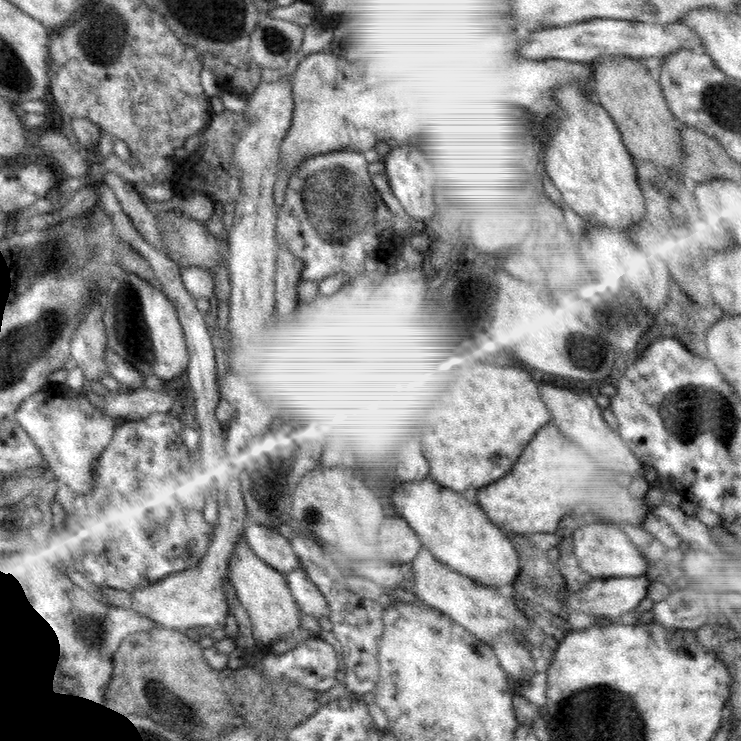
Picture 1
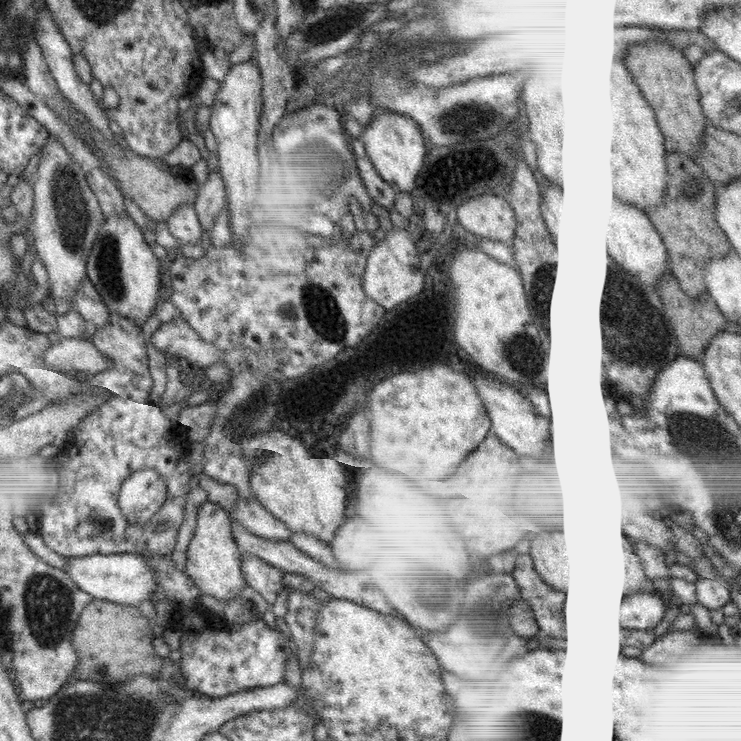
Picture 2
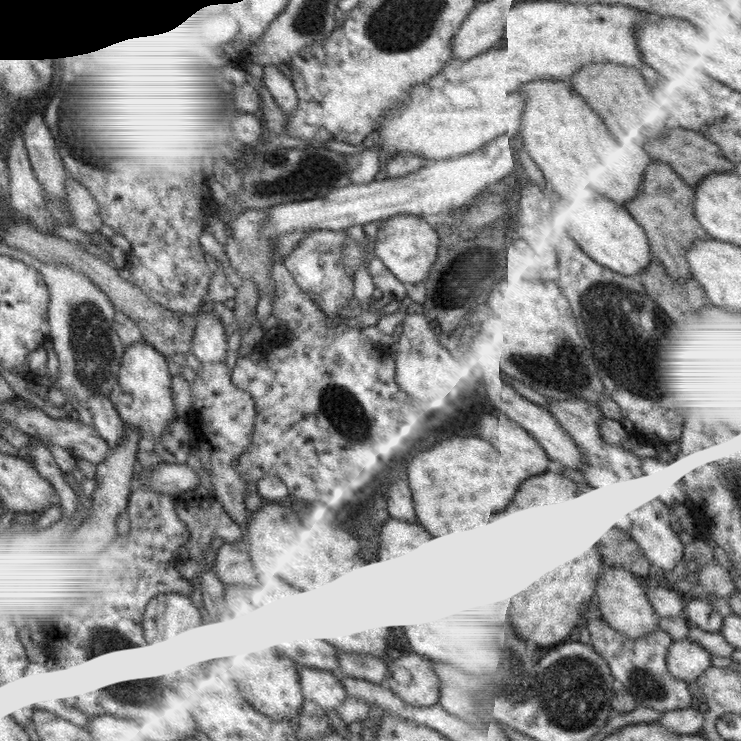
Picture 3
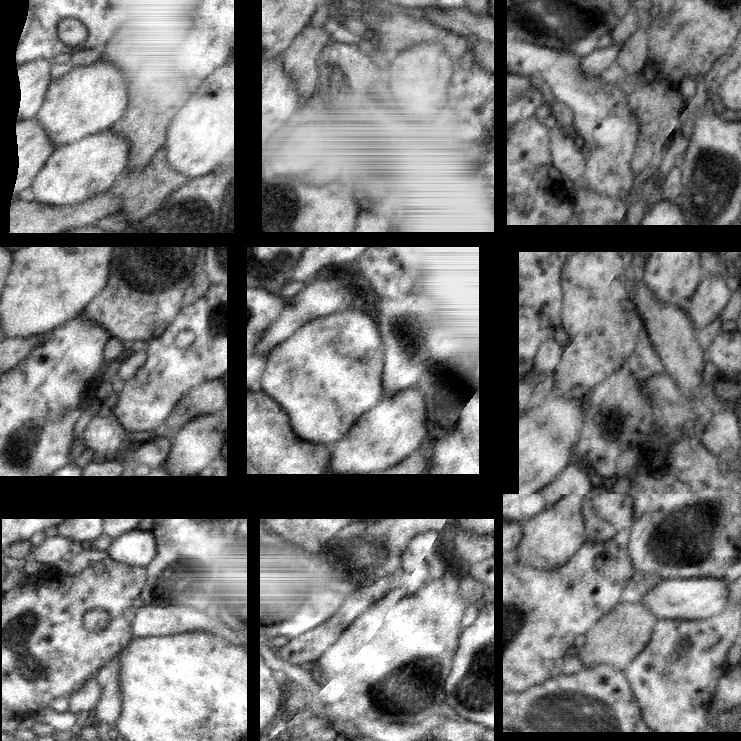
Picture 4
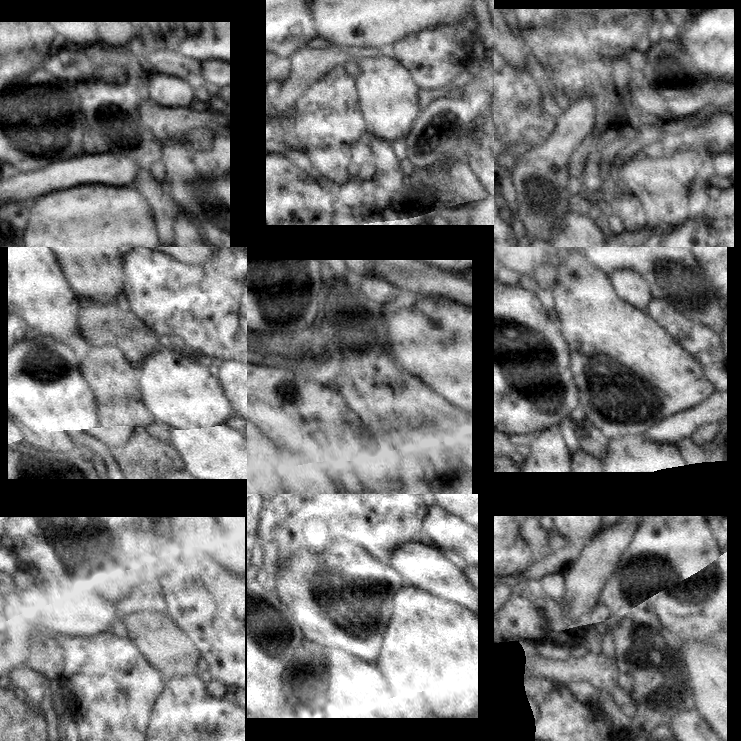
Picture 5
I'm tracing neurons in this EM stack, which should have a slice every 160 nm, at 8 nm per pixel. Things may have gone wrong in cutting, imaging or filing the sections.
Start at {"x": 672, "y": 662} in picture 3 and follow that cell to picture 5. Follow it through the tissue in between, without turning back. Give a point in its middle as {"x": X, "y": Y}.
{"x": 168, "y": 92}

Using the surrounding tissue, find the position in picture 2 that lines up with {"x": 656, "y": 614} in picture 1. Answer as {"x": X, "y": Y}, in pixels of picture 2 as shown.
{"x": 660, "y": 643}

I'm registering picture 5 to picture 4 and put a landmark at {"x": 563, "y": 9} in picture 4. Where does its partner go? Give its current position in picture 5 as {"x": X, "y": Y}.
{"x": 720, "y": 72}

